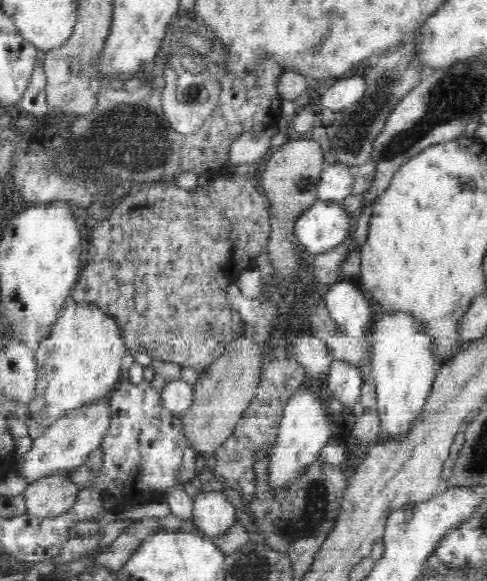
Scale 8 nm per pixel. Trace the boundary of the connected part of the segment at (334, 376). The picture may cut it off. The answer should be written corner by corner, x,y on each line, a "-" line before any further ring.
335,359
329,366
327,386
331,394
346,406
353,406
361,395
363,381
359,367
346,360

